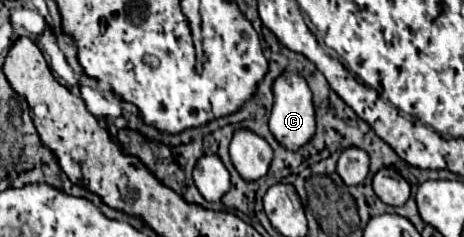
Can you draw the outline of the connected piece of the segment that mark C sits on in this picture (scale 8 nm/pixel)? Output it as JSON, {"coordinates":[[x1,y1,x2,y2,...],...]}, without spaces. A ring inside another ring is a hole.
{"coordinates":[[286,70,274,82,274,108,270,114,270,132,286,150,300,150,300,146,306,146,316,134,316,114,314,114,312,92,304,82,304,78,298,76,296,72]]}

